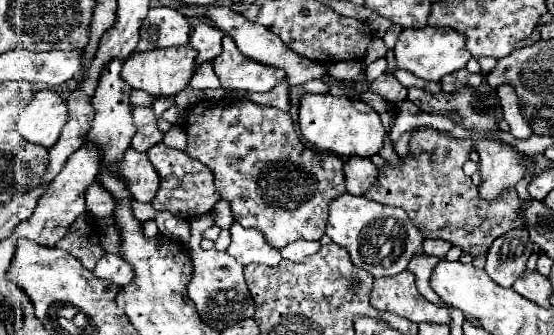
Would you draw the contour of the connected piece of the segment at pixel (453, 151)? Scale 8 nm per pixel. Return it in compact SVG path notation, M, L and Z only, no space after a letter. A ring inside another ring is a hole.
M418 127L412 131L410 151L412 159L404 161L400 169L392 165L384 171L380 169L380 175L384 177L378 177L378 185L368 189L366 197L382 205L402 207L424 237L446 239L472 255L474 267L484 267L484 257L492 241L508 229L524 227L524 221L520 221L522 199L518 197L518 191L514 187L506 189L496 201L484 201L478 195L478 187L462 171L462 165L472 151L470 139L456 139L434 127Z

